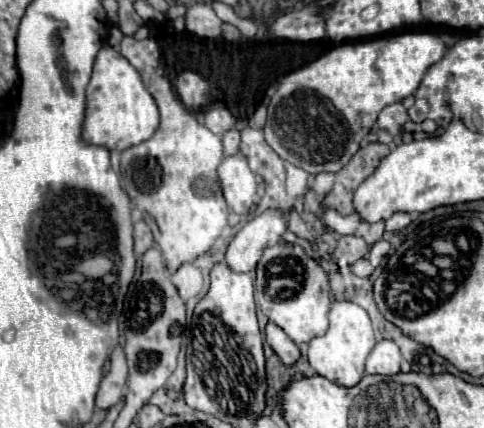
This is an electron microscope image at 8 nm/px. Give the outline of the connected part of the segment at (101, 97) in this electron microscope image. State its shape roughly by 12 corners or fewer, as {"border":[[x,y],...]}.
{"border":[[113,47],[97,53],[81,139],[125,151],[157,105]]}

